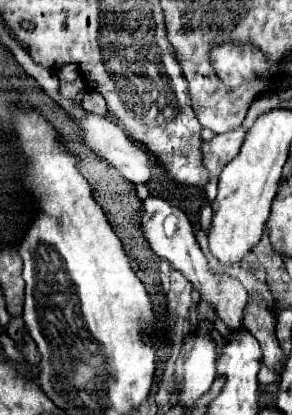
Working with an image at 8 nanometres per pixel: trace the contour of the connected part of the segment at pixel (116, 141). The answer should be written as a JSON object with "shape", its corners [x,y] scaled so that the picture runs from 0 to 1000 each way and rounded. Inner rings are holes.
{"shape":[[[305,277],[298,287],[264,292],[264,301],[271,301],[271,325],[284,345],[298,345],[332,373],[360,378],[387,402],[401,402],[428,431],[442,431],[462,446],[510,446],[524,436],[524,422],[517,422],[524,378],[490,354],[469,354],[469,345],[455,345],[455,335],[442,335],[401,296],[332,277]]]}

